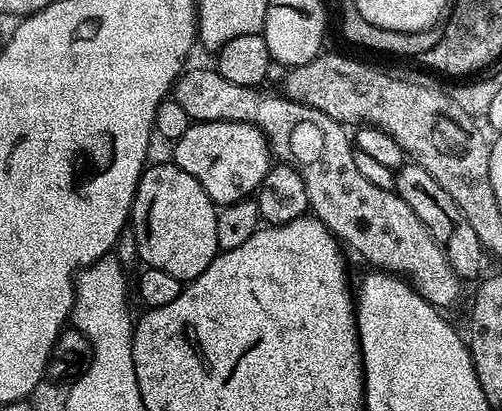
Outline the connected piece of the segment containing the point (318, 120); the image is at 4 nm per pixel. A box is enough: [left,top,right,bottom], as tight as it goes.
[172,67,464,309]

